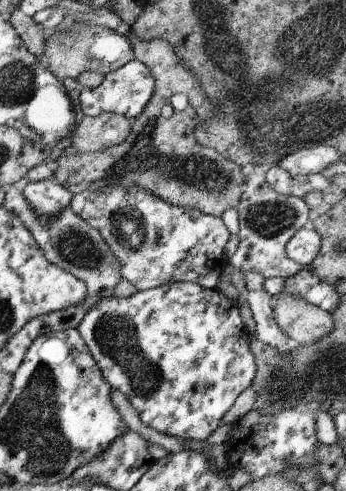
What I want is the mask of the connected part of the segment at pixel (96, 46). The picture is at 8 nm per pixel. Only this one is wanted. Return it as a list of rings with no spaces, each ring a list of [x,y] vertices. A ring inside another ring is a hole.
[[[68,20],[66,23],[68,24],[68,31],[60,33],[58,30],[54,30],[45,42],[45,65],[57,77],[76,78],[84,70],[107,75],[134,60],[135,51],[130,39],[126,35],[117,33],[115,29],[108,29],[102,25],[84,26]]]

